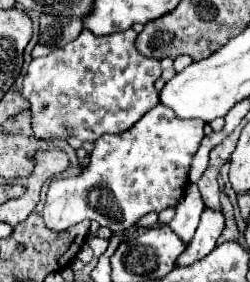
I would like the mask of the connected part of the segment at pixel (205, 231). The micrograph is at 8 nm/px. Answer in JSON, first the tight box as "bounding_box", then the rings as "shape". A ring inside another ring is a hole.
{"bounding_box":[177,208,223,266],"shape":[[[205,208],[193,240],[189,242],[187,250],[177,258],[177,266],[191,266],[193,262],[205,258],[217,246],[215,242],[221,230],[223,230],[223,214],[219,210]]]}

